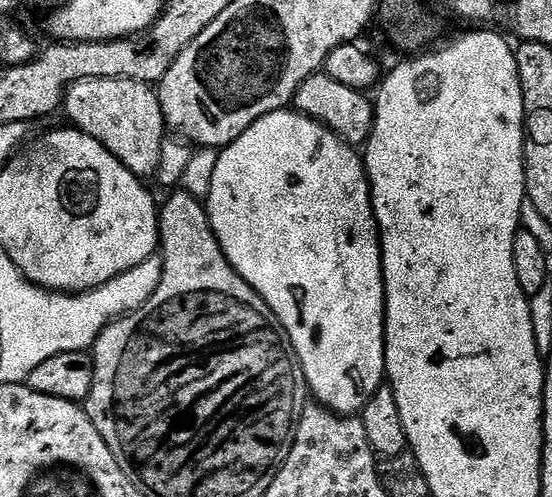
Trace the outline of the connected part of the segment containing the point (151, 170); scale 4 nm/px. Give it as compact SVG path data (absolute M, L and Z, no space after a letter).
M119 78L80 80L65 91L63 112L69 115L68 123L72 127L111 150L131 174L156 177L160 158L165 155L167 129L161 103L150 85Z

